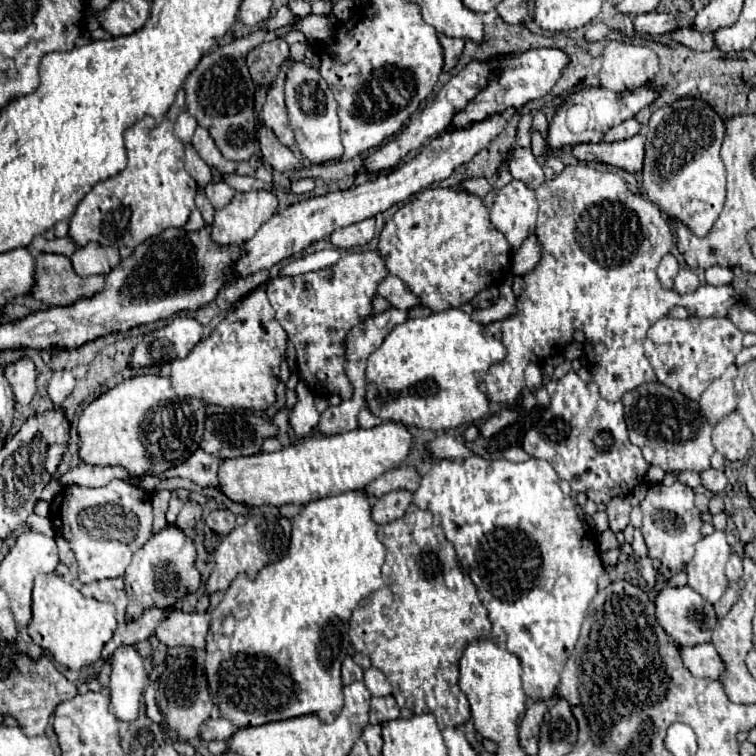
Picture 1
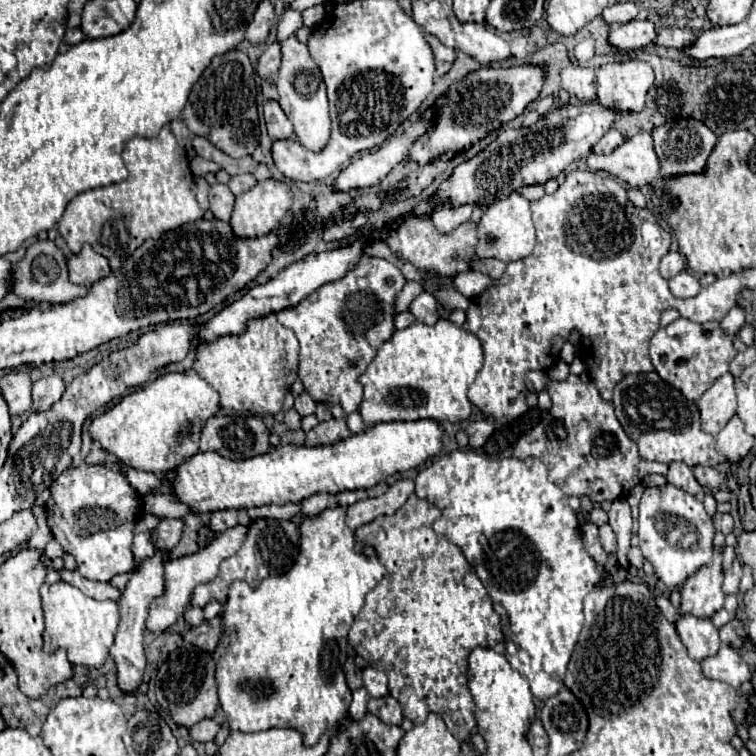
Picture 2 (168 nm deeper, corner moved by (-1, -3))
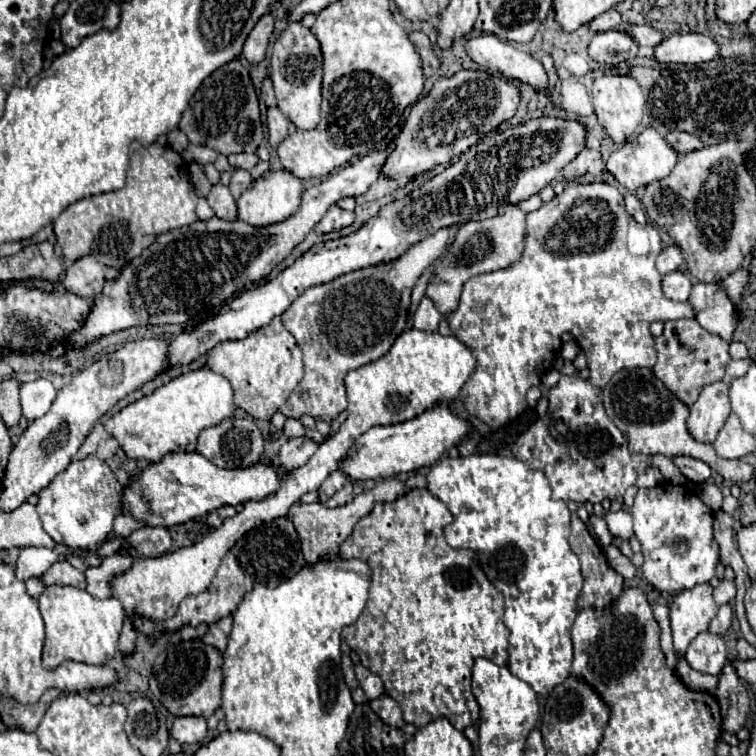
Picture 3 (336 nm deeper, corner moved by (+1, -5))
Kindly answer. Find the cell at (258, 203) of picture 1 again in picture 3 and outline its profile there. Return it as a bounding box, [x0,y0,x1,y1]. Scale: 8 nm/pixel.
[236,169,304,227]

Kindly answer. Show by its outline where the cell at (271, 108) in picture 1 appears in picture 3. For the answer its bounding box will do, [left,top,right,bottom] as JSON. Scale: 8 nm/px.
[268,107,290,147]

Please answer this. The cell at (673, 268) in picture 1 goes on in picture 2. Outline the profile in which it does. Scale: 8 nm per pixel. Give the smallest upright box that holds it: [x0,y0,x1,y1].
[660,253,686,279]

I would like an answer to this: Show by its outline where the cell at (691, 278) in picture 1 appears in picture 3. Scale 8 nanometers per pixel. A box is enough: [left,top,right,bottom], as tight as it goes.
[662,271,692,301]

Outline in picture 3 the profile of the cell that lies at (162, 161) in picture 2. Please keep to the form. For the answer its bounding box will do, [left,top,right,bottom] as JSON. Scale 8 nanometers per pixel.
[54,141,198,269]

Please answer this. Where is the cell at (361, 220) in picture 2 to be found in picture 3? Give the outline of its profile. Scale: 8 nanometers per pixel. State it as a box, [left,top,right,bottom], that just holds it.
[314,205,354,233]

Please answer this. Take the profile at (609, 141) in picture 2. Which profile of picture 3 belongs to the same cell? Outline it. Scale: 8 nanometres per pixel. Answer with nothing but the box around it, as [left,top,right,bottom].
[562,149,605,181]

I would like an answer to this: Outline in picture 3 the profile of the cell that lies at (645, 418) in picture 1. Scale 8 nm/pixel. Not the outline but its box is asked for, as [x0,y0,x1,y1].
[602,369,754,483]

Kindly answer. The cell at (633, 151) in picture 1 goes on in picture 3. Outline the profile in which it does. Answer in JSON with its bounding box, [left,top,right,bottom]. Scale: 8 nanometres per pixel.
[606,129,678,191]

